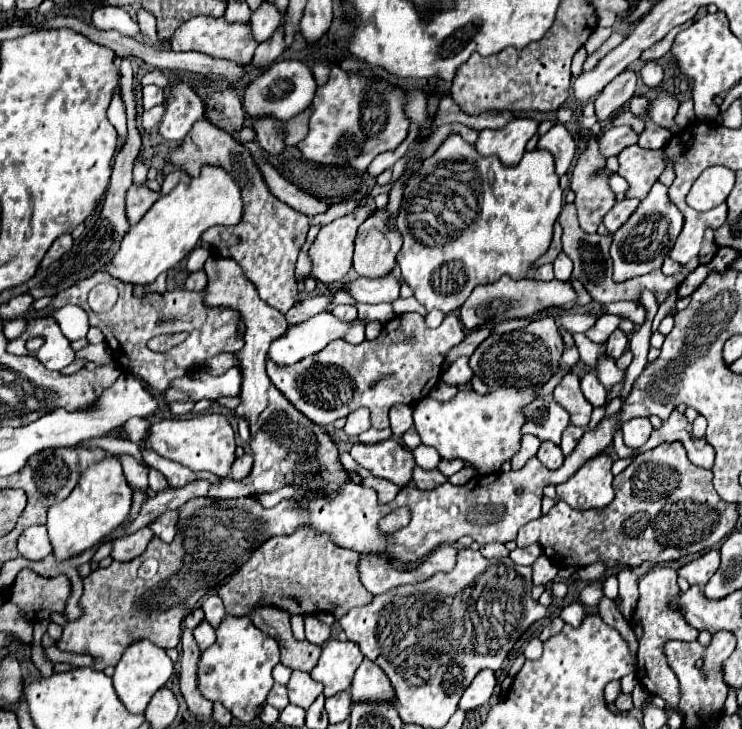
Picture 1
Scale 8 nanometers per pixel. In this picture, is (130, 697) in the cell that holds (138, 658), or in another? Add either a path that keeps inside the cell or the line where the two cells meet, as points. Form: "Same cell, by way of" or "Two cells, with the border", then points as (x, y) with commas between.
Same cell, by way of (131, 678)

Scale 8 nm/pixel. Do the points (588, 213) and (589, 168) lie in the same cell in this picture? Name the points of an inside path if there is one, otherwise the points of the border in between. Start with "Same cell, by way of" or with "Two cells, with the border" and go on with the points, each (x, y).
Same cell, by way of (582, 192)

